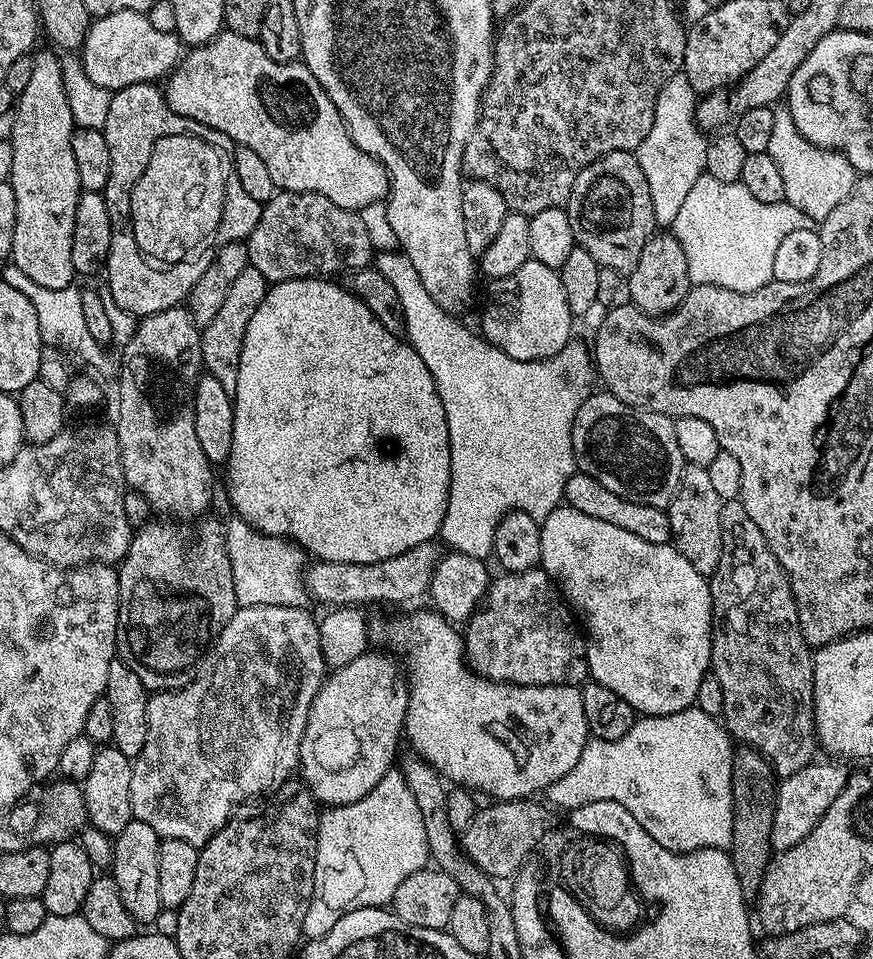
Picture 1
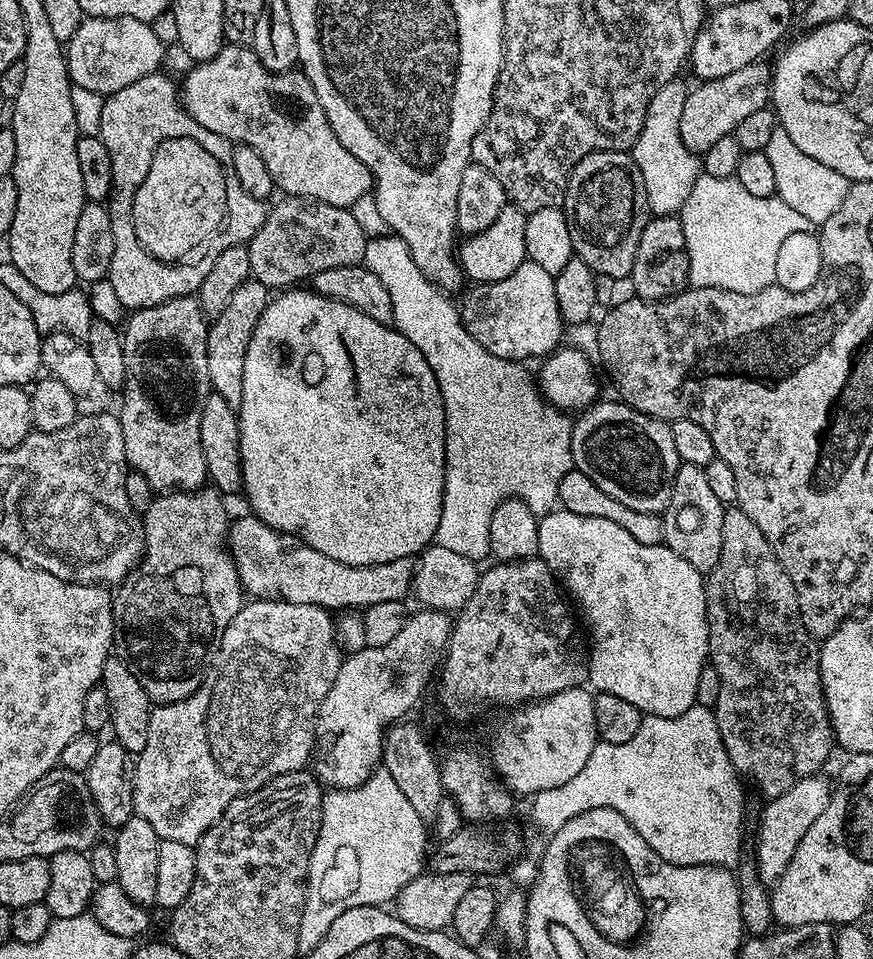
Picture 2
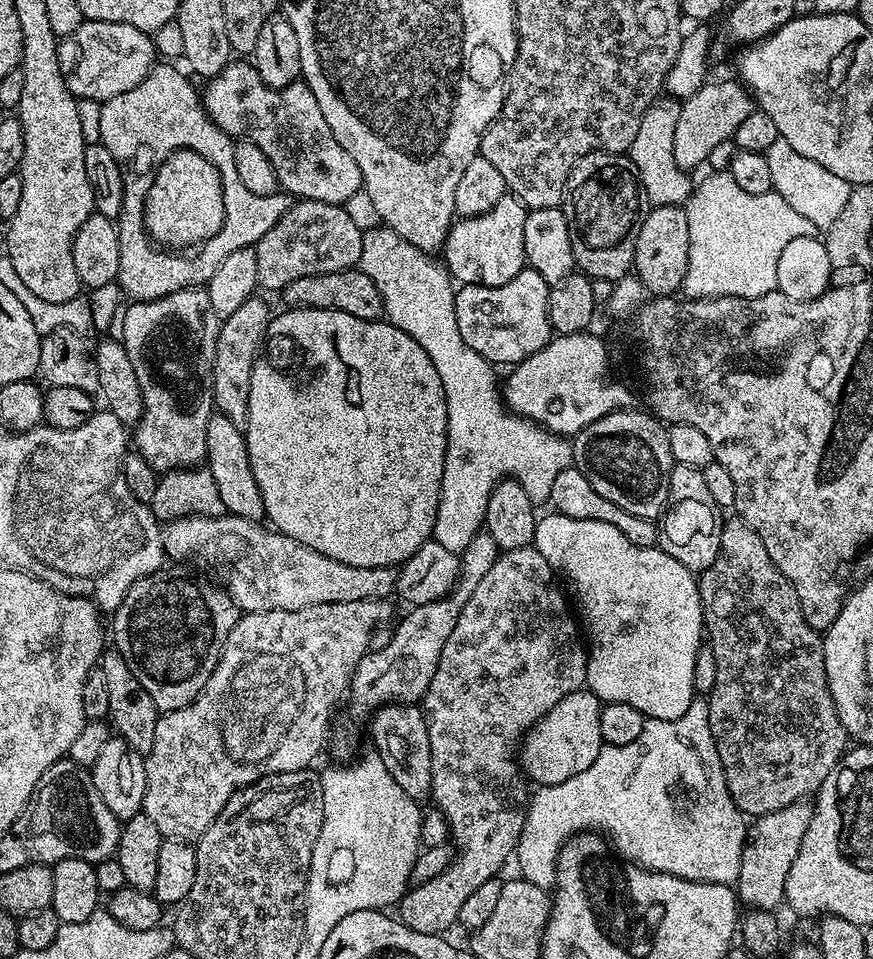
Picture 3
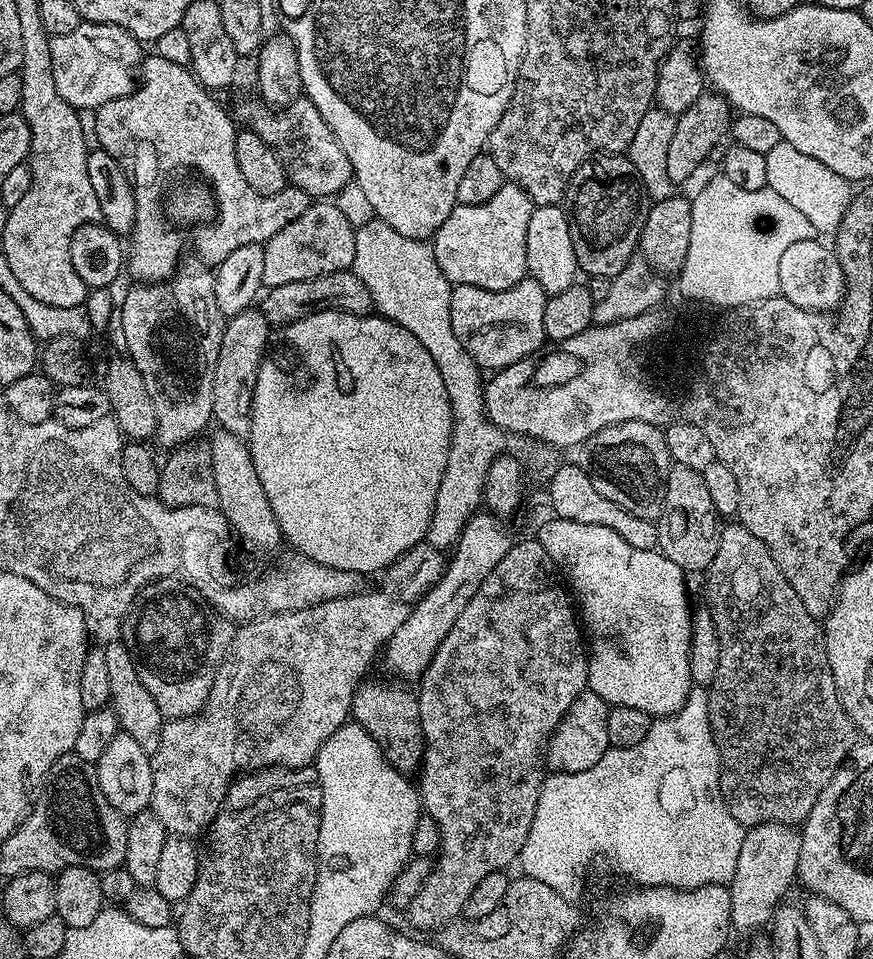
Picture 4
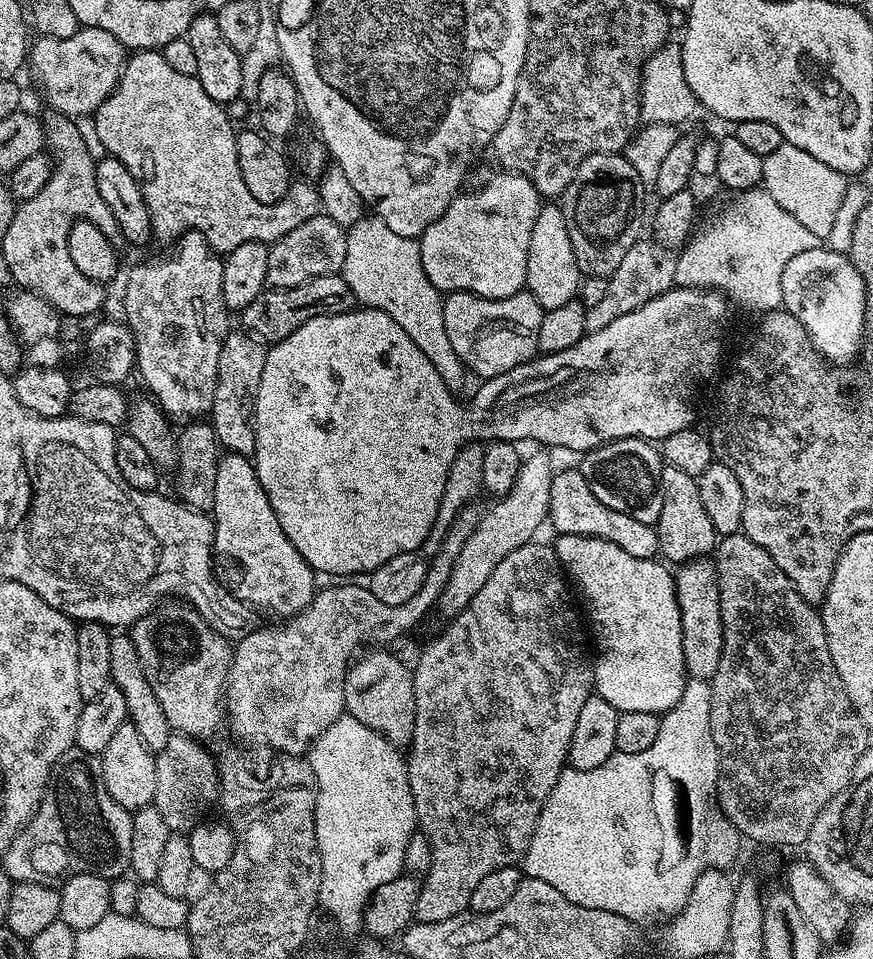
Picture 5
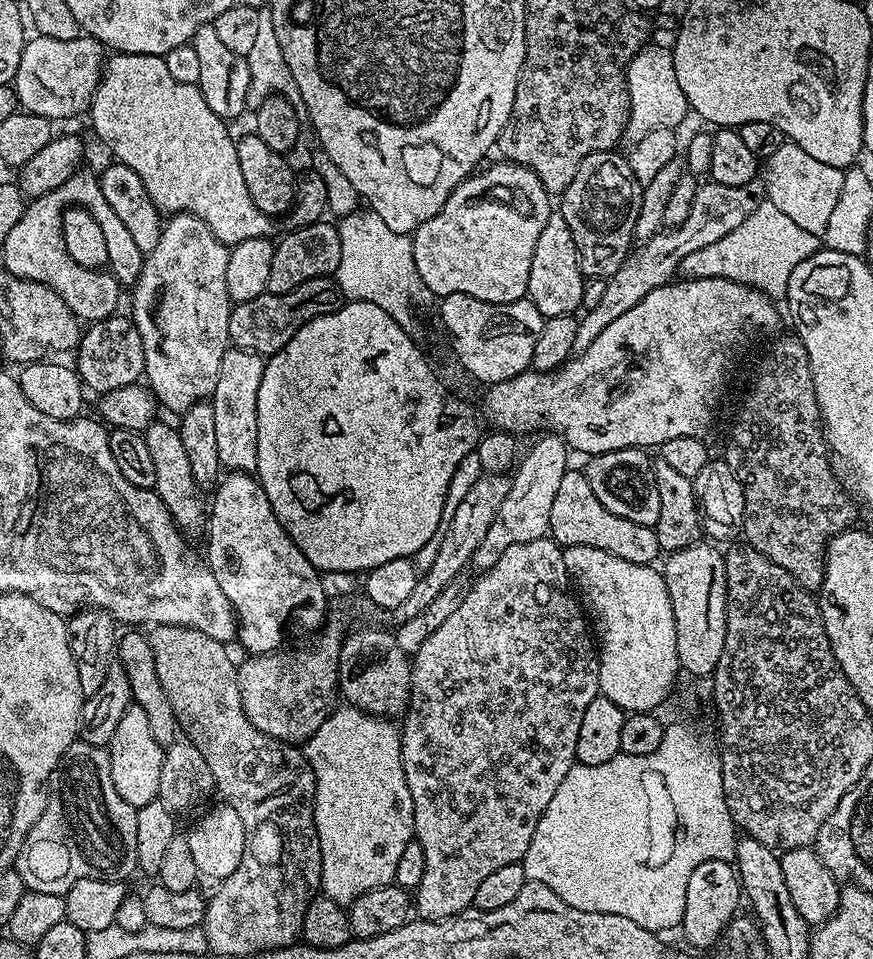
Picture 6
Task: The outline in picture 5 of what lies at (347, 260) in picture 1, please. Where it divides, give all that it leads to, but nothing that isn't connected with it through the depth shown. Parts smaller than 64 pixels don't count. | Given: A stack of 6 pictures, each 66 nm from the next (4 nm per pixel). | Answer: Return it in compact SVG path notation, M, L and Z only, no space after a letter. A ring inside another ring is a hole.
M323 214L302 222L271 244L266 258L266 285L268 288L293 288L310 278L335 276L343 273L346 262L347 231L334 218Z

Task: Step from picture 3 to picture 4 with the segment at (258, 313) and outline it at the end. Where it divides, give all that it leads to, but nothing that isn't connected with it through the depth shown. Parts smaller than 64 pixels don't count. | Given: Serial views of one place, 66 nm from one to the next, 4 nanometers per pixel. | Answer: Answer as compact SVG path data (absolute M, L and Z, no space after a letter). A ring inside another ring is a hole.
M255 307L239 312L224 326L222 346L218 350L218 362L214 370L212 419L223 431L235 436L246 438L250 434L254 386L258 382L258 370L264 361L264 354L270 347L268 331L270 331L268 320Z

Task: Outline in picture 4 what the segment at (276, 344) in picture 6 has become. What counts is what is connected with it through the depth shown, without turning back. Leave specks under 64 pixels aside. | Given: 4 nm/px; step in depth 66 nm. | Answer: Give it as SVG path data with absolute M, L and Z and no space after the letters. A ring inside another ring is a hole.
M335 272L318 278L306 278L302 282L286 282L286 286L274 286L263 293L258 311L268 320L269 325L283 326L306 318L315 312L345 312L355 316L367 316L373 311L370 290L355 272Z

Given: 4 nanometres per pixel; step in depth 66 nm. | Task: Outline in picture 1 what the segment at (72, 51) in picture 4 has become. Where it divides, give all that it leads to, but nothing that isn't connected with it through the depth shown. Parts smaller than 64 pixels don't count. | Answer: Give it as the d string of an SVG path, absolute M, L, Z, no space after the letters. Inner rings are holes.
M118 10L114 14L95 17L84 39L84 46L78 52L90 81L111 93L126 86L151 84L159 81L159 76L167 77L181 56L182 45L175 32L157 31L145 13L134 10Z

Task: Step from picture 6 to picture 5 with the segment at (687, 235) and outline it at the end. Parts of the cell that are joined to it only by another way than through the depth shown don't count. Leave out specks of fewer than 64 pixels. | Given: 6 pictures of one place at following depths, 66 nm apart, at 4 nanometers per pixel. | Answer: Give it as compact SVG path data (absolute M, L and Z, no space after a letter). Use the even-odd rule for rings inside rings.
M641 238L634 246L630 246L630 251L627 252L626 258L622 258L618 270L614 270L614 274L607 277L609 285L606 295L599 303L587 308L586 333L602 330L602 326L610 326L610 322L622 318L622 314L630 314L630 310L646 306L646 302L658 298L658 294L666 294L675 285L676 256L663 244L648 240Z

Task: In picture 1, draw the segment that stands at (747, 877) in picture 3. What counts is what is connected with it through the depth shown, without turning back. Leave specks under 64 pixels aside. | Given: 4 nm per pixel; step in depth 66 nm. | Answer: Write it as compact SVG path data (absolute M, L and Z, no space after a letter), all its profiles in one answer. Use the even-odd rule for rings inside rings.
M813 762L779 781L774 822L770 830L772 847L776 852L784 852L790 846L802 842L806 834L810 834L810 830L824 817L834 798L838 798L838 794L846 786L849 775L849 769L839 768L836 764Z

